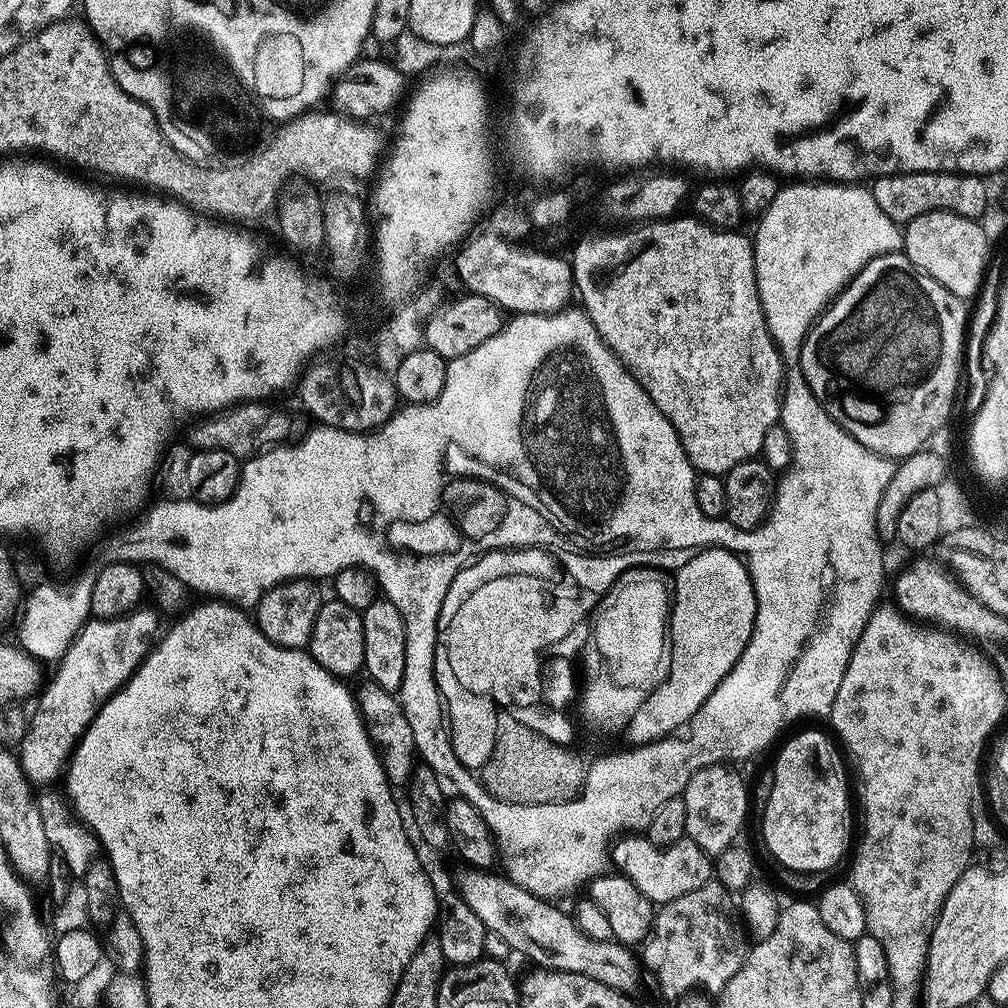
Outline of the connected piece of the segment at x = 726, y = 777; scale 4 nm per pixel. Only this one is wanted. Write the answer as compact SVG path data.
M724 762L708 764L692 775L682 793L686 806L687 839L698 842L713 858L726 850L734 837L741 835L743 828L740 827L748 816L748 788L732 768L735 767Z

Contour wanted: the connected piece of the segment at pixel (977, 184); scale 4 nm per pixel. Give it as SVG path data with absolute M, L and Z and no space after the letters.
M906 172L898 176L877 177L871 181L870 191L886 218L907 226L923 212L953 212L966 220L979 221L987 210L983 184L981 177L961 176L954 172Z

